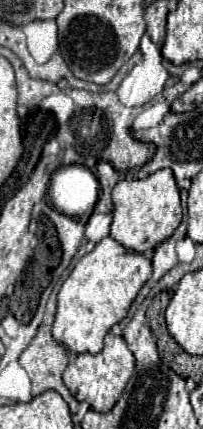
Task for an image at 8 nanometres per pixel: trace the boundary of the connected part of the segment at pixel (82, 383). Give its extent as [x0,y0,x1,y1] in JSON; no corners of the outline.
[63,332,135,412]

